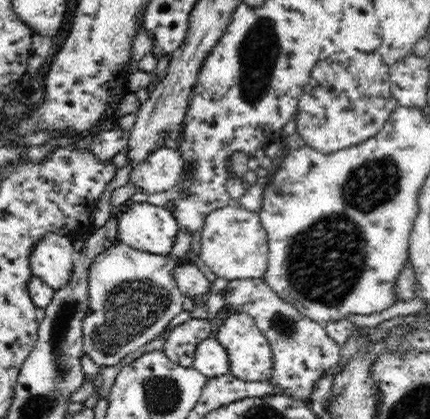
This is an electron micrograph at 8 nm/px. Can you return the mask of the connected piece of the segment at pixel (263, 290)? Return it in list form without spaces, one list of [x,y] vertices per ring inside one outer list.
[[[262,278],[232,280],[222,295],[237,313],[248,314],[267,338],[273,358],[267,383],[275,386],[278,395],[308,403],[318,380],[338,366],[342,345],[328,336],[324,324],[302,315],[292,303],[278,296]]]

